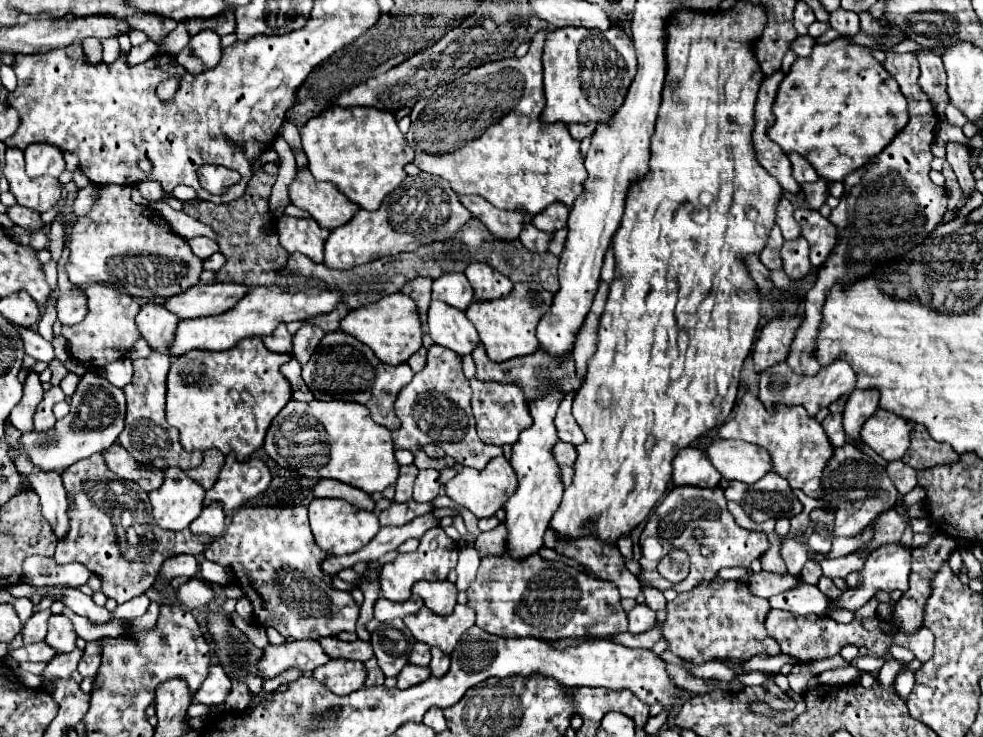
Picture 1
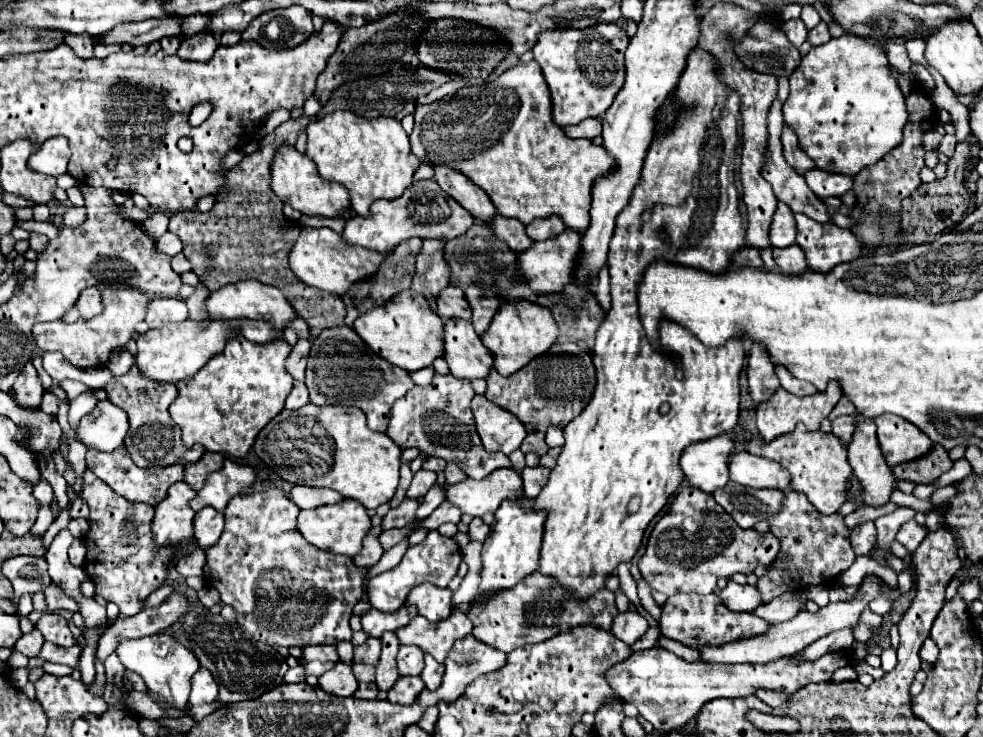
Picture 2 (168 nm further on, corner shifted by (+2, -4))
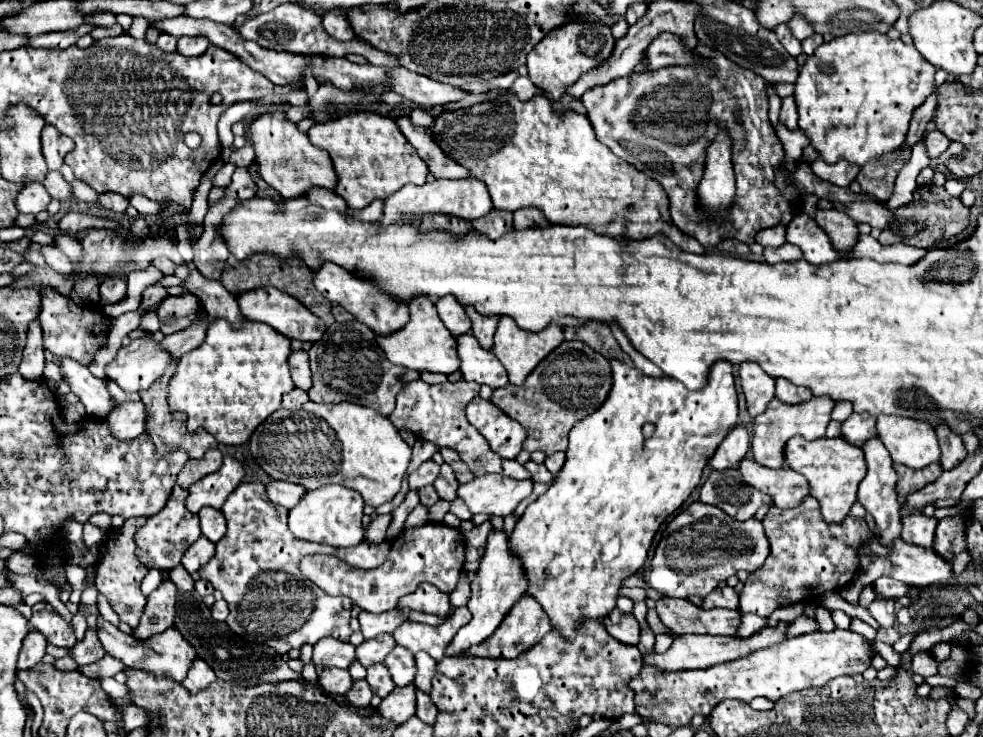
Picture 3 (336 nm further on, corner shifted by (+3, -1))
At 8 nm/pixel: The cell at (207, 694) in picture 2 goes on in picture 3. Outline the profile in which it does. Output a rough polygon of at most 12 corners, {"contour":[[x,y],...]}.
{"contour":[[200,658],[192,662],[184,688],[200,692],[216,680],[214,670]]}

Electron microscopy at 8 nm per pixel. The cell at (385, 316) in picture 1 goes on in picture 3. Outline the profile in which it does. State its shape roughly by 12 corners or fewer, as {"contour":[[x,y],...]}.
{"contour":[[433,300],[409,302],[410,322],[376,336],[392,364],[450,374],[458,342]]}

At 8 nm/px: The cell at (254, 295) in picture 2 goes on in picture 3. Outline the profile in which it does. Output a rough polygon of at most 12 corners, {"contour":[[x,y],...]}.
{"contour":[[276,288],[238,298],[244,318],[290,340],[318,342],[326,324]]}

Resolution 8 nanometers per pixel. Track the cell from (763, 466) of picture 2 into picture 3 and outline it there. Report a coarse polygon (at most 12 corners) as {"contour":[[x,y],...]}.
{"contour":[[754,460],[740,472],[776,508],[796,508],[808,480],[790,468],[772,472]]}

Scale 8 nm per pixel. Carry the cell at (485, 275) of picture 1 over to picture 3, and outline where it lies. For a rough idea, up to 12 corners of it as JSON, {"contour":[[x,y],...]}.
{"contour":[[466,308],[472,320],[472,334],[486,350],[492,348],[492,336],[498,320],[480,316]]}

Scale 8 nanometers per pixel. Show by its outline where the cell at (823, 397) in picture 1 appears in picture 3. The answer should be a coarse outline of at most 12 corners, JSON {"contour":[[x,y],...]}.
{"contour":[[772,400],[754,418],[752,454],[784,468],[784,446],[822,438],[834,402]]}

